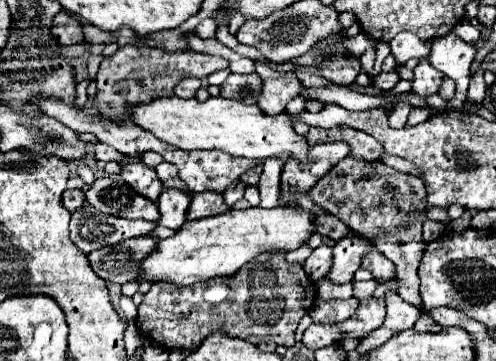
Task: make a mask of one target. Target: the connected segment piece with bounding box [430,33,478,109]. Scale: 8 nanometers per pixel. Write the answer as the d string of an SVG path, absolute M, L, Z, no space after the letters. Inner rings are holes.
M448 33L448 35L432 41L430 63L438 71L442 71L446 77L452 77L456 81L456 95L450 103L452 109L462 109L462 105L466 101L470 65L476 57L476 51L478 51L478 47L474 43L466 43L464 39L456 37L454 33Z

